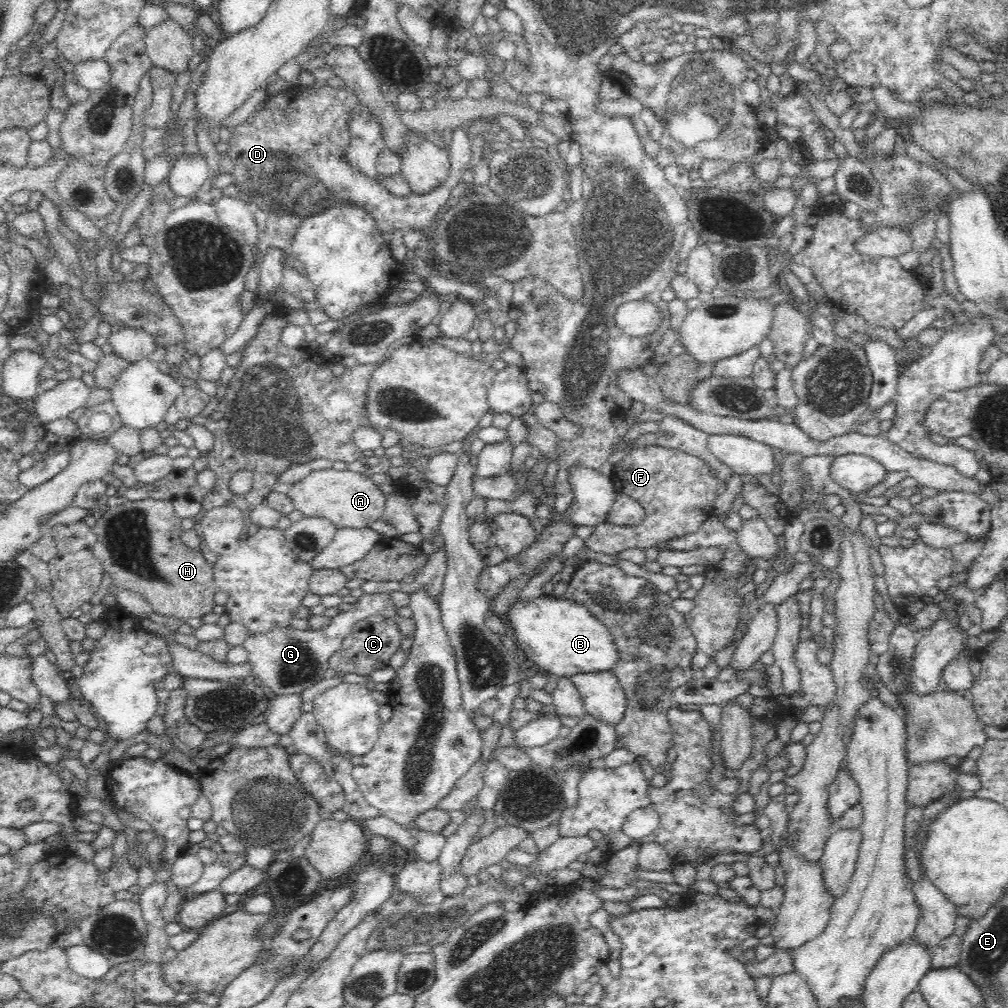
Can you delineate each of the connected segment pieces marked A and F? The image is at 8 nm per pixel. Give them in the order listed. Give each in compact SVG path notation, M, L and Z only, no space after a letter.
M349 469L312 471L304 480L293 484L287 494L295 509L308 518L326 518L338 530L343 528L371 528L380 520L386 508L387 496L370 476Z
M657 444L634 449L613 466L612 482L614 483L614 496L626 495L642 505L645 512L643 522L636 526L616 526L608 521L601 522L595 526L592 536L585 540L584 549L594 554L606 554L606 556L617 556L624 550L640 548L656 548L662 543L697 533L706 519L714 514L714 503L718 496L724 494L727 481L721 480L717 472L704 460L684 454L676 449L662 447Z

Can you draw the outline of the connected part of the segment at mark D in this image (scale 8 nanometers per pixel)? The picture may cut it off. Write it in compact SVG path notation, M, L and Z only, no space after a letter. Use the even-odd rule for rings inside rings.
M298 84L286 88L276 96L267 95L262 101L246 122L232 130L227 142L226 155L232 166L231 184L238 188L243 198L250 198L251 206L264 210L266 214L292 213L304 220L307 216L322 212L334 203L350 203L366 209L381 232L392 233L396 228L402 228L404 232L412 228L422 228L425 234L430 234L438 211L451 201L450 192L463 182L462 175L470 165L470 139L464 129L468 126L466 123L453 132L449 150L450 166L446 180L426 194L413 193L405 199L395 197L380 180L363 175L347 161L345 152L350 142L348 124L353 115L363 108L350 87L335 88L328 84L323 87L318 87L316 84L308 87Z

